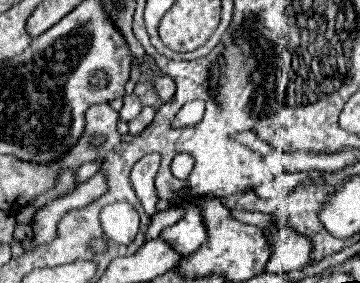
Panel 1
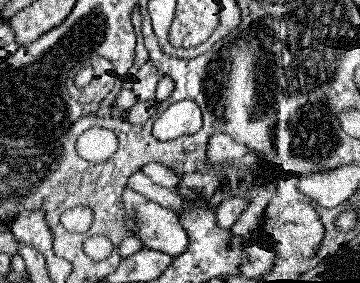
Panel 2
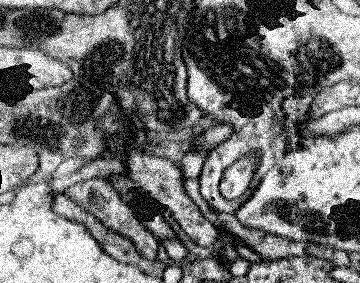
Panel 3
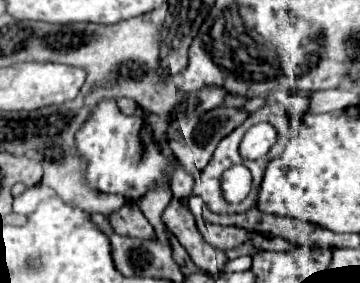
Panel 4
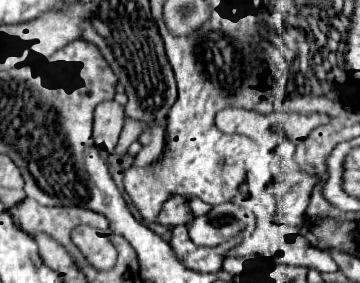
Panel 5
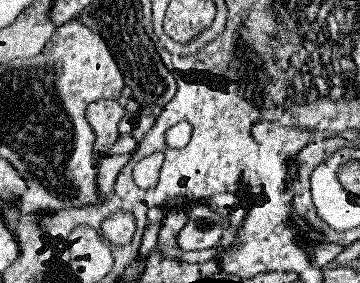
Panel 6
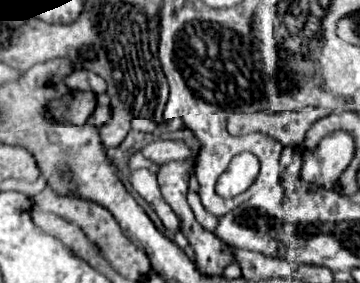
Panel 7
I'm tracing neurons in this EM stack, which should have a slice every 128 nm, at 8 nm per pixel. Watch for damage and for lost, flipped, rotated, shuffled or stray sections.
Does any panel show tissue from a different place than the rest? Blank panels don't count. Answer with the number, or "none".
none

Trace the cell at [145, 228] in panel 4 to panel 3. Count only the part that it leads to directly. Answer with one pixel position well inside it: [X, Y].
[98, 196]

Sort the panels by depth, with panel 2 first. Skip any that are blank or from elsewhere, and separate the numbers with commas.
2, 1, 6, 5, 7, 3, 4

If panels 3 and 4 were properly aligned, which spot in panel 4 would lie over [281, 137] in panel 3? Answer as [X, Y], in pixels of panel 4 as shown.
[284, 125]

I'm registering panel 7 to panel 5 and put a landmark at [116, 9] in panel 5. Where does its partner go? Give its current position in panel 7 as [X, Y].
[107, 9]

